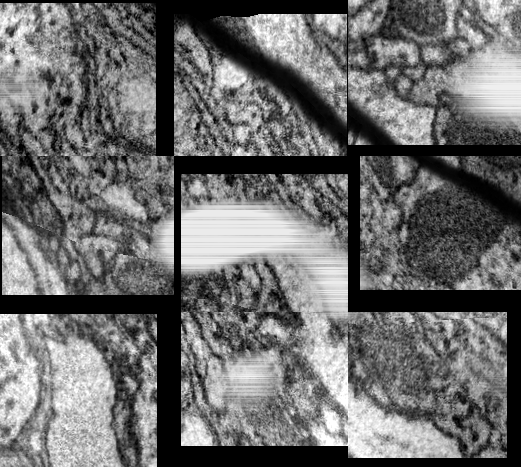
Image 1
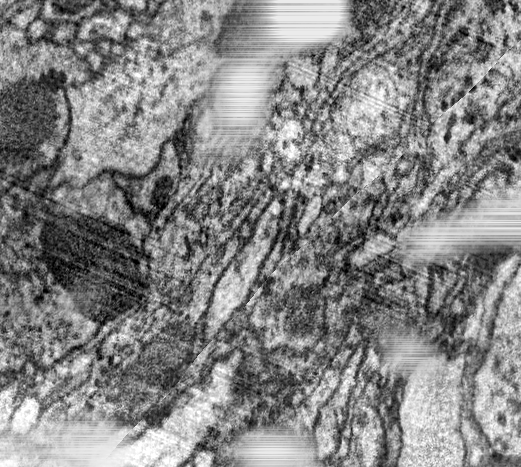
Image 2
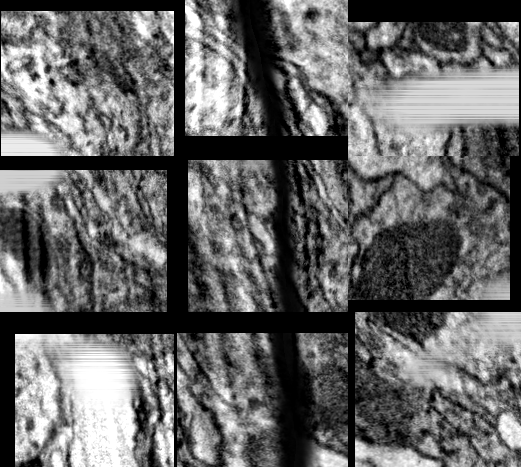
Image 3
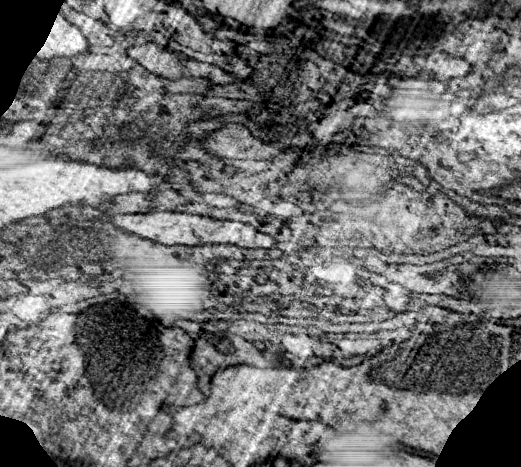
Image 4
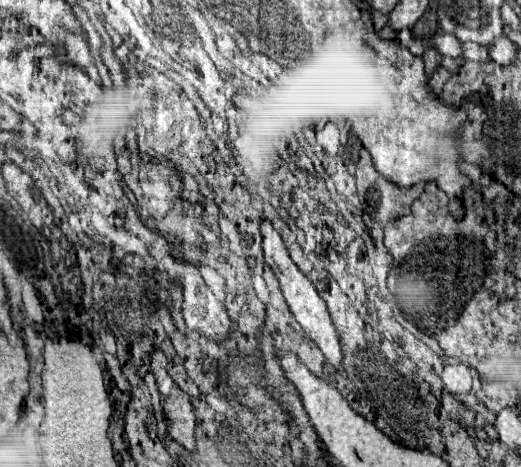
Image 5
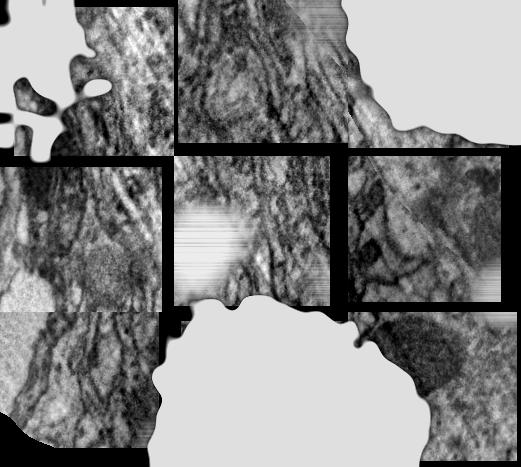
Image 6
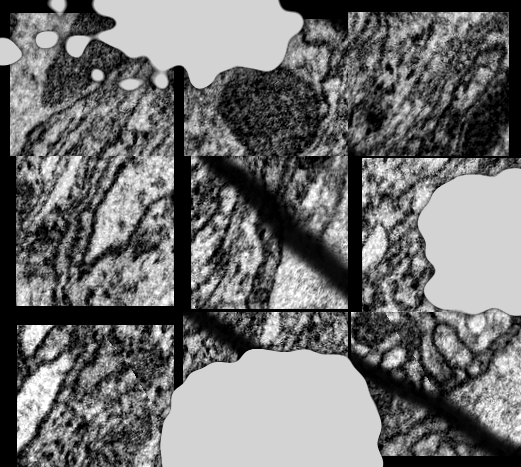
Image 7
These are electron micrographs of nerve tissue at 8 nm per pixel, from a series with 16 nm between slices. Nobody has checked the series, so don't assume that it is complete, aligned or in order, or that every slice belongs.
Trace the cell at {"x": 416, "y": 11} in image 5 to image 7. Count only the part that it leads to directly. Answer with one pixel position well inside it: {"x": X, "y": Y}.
{"x": 457, "y": 355}

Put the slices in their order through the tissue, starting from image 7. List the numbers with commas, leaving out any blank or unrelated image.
7, 6, 5, 4, 3, 2, 1

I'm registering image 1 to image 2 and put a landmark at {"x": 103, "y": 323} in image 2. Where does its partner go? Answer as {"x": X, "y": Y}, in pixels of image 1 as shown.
{"x": 448, "y": 283}

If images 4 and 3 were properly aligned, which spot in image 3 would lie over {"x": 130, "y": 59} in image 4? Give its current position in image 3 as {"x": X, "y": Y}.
{"x": 224, "y": 460}

